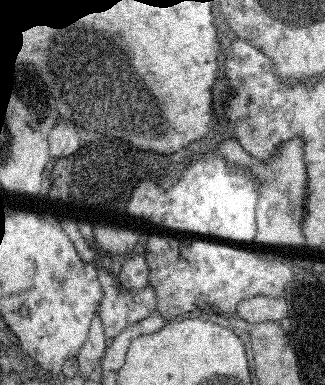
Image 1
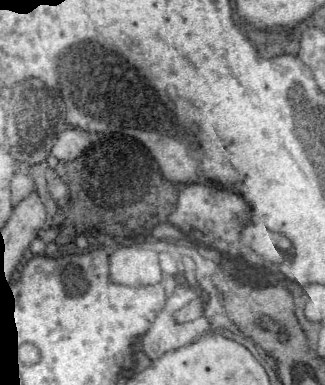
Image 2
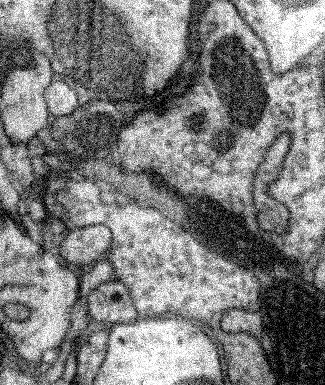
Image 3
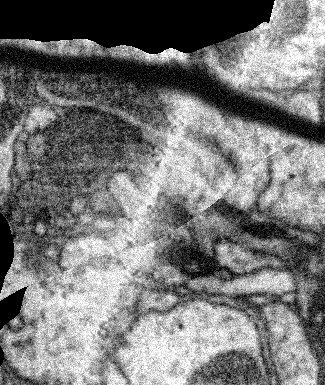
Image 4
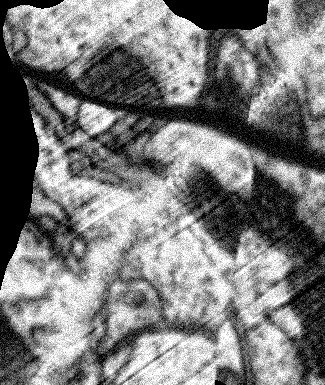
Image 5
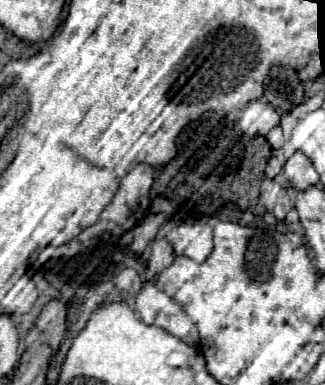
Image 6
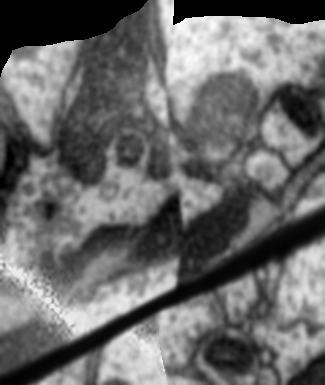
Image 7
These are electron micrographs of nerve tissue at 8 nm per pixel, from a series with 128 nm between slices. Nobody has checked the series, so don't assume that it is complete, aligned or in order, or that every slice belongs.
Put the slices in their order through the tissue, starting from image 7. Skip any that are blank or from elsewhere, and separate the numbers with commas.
7, 5, 3, 1, 4, 2, 6

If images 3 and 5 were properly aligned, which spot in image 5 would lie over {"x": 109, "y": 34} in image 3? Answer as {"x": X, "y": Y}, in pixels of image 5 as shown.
{"x": 139, "y": 86}

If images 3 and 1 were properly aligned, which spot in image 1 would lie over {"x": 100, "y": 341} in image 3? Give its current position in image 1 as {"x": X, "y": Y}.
{"x": 120, "y": 351}

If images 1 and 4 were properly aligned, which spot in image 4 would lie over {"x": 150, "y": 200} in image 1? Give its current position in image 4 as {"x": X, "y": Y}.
{"x": 134, "y": 174}

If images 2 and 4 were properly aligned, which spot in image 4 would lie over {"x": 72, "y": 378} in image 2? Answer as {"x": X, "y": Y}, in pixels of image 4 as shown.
{"x": 54, "y": 352}

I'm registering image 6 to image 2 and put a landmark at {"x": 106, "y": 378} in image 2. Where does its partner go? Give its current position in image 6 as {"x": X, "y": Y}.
{"x": 230, "y": 355}

